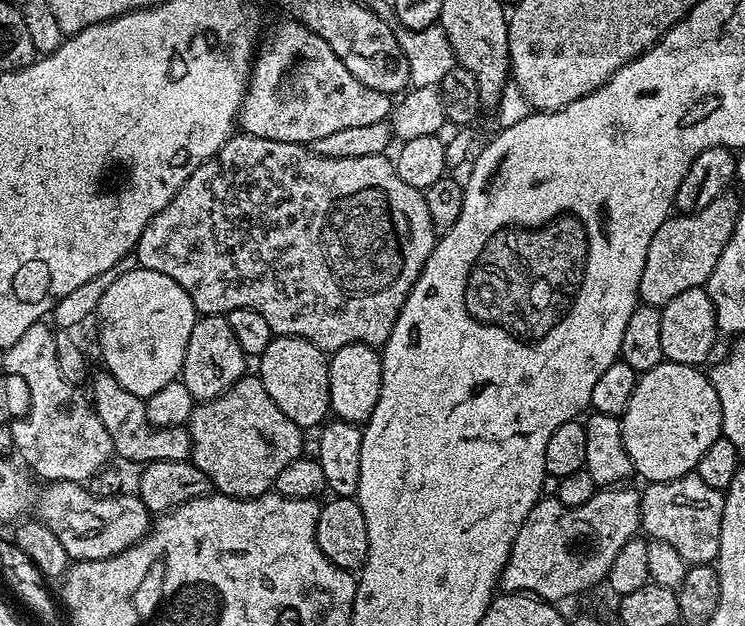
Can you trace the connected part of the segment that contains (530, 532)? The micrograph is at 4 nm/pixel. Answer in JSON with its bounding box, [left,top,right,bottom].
[499,486,641,602]

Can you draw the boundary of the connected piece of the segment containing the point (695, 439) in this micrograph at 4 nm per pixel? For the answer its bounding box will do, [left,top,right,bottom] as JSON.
[620,362,722,482]

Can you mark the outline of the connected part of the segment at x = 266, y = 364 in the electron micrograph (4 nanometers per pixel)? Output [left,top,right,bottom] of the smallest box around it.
[258,335,330,430]

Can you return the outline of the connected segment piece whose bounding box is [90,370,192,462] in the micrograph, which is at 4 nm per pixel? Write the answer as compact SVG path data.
M106 370L93 371L90 376L92 394L90 403L95 409L102 425L110 434L113 442L113 450L117 457L124 460L161 460L162 462L178 462L187 460L192 455L192 439L187 427L177 426L175 428L158 428L150 423L144 405L145 397L130 394L122 382L115 380Z

